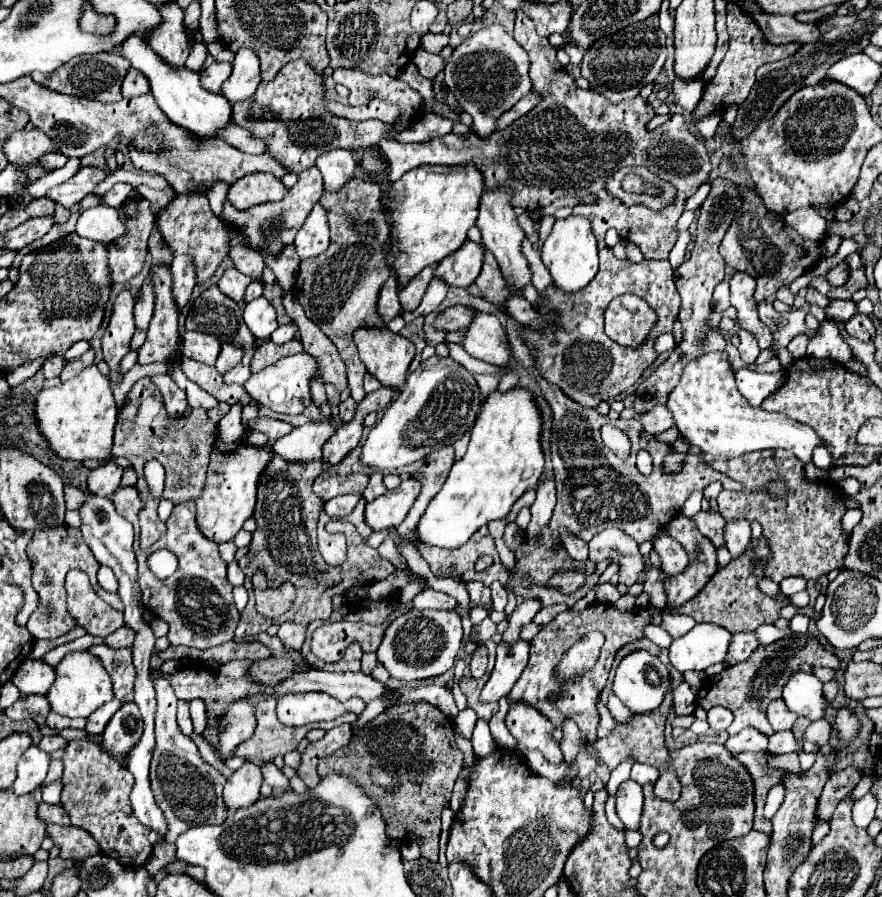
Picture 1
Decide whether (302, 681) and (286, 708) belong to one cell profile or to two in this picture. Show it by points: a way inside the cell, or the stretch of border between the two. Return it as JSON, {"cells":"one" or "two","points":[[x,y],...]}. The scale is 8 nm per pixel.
{"cells":"two","points":[[277,699],[288,692],[320,691],[329,694],[340,702],[347,702],[352,698],[360,698],[365,703]]}

